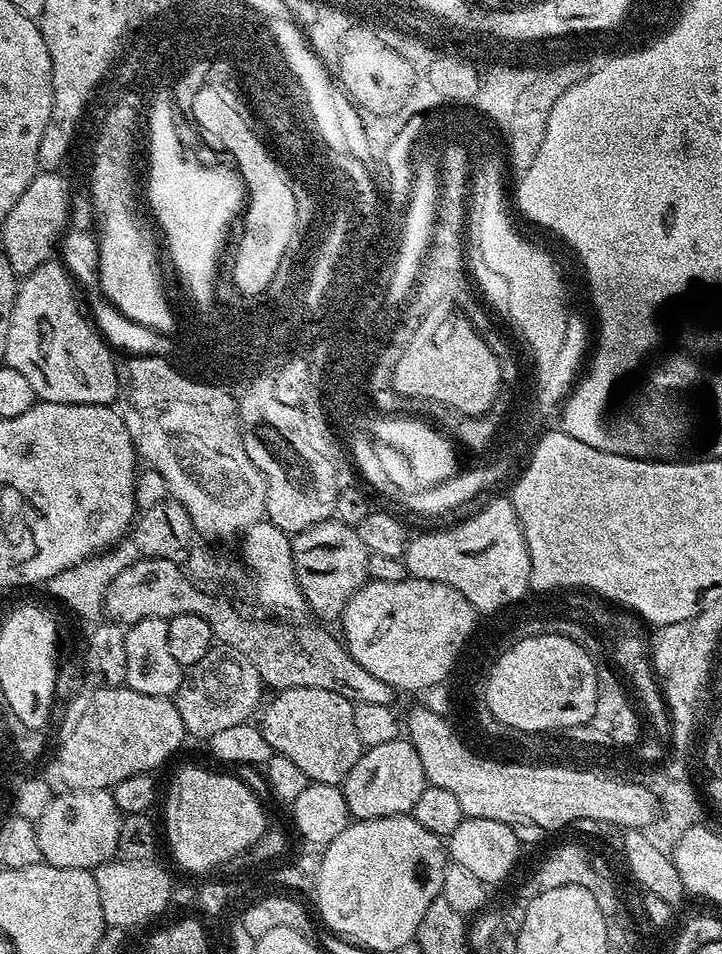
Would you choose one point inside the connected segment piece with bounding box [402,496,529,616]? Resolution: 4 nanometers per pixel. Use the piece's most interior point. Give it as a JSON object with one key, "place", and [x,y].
{"place":[484,556]}

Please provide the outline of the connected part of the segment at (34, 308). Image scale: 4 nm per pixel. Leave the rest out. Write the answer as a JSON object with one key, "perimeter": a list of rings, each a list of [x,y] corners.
{"perimeter":[[[55,259],[46,261],[38,266],[38,270],[23,277],[16,290],[14,310],[10,314],[10,330],[6,334],[6,354],[2,360],[7,367],[18,370],[18,374],[23,374],[30,381],[37,401],[45,404],[111,405],[120,390],[120,380],[116,376],[118,360],[112,357],[113,349],[97,331],[82,304],[80,309],[76,292],[78,288],[68,268]]]}

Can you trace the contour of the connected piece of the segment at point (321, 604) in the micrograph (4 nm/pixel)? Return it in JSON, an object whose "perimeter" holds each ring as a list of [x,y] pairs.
{"perimeter":[[[335,518],[315,523],[306,531],[295,533],[291,541],[295,574],[309,613],[312,612],[315,615],[313,617],[324,624],[330,624],[332,620],[339,621],[350,598],[369,579],[371,552],[353,525]]]}

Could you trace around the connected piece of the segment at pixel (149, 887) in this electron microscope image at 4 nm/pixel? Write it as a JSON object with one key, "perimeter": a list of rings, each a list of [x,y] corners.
{"perimeter":[[[109,862],[96,867],[94,875],[98,882],[98,898],[102,902],[102,914],[107,927],[131,930],[170,908],[174,880],[168,877],[166,869],[159,868],[157,864]]]}

